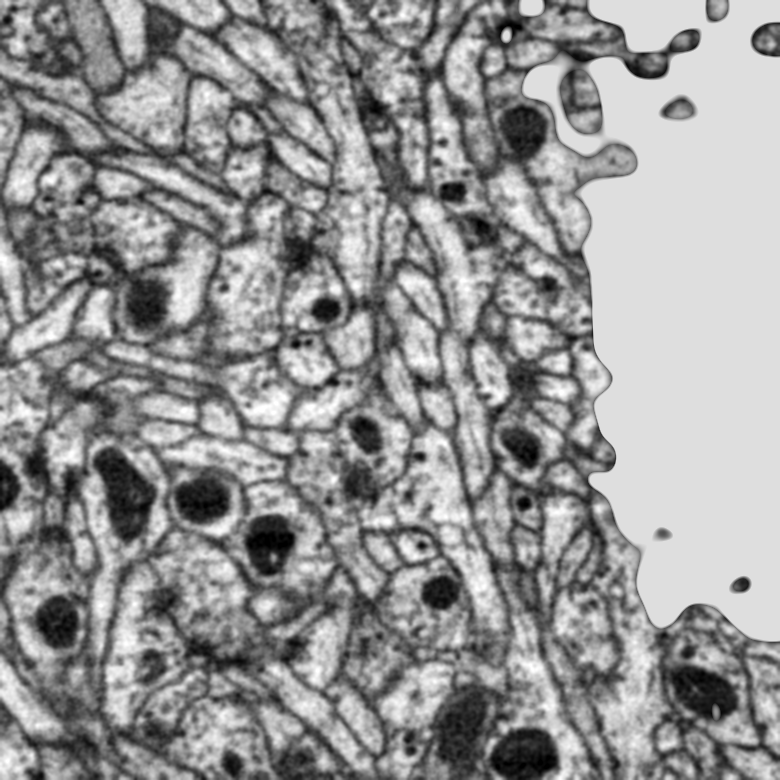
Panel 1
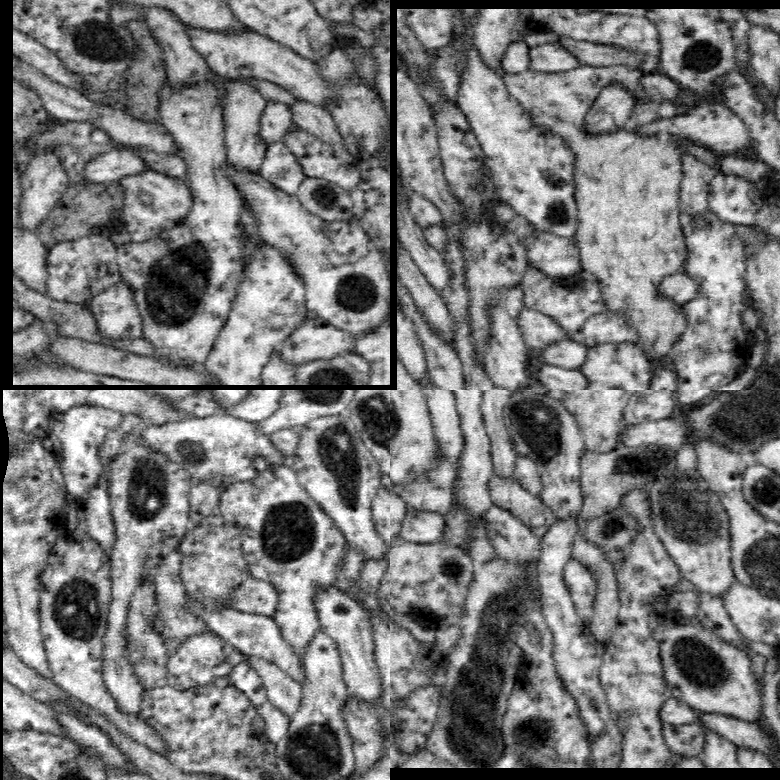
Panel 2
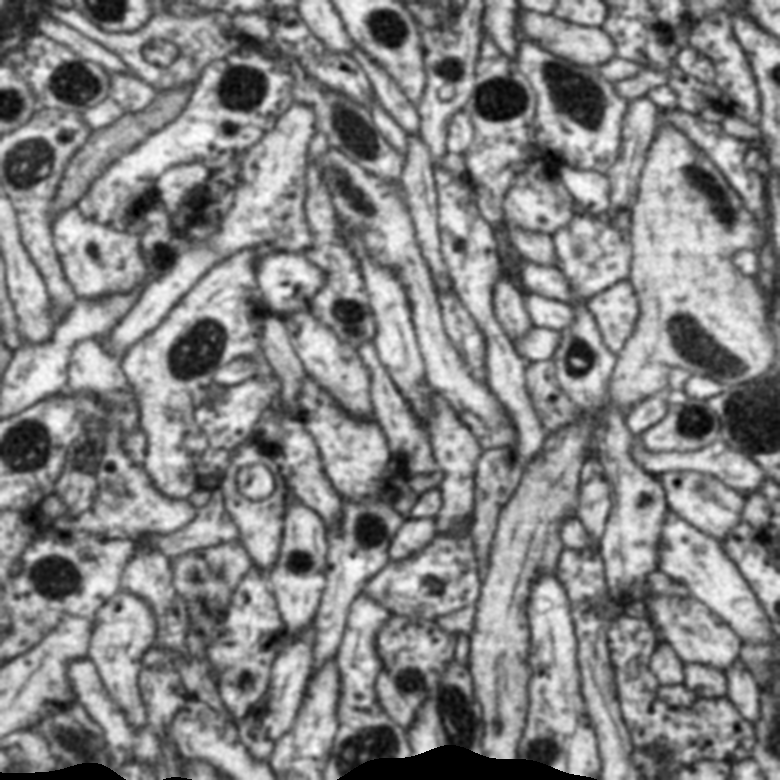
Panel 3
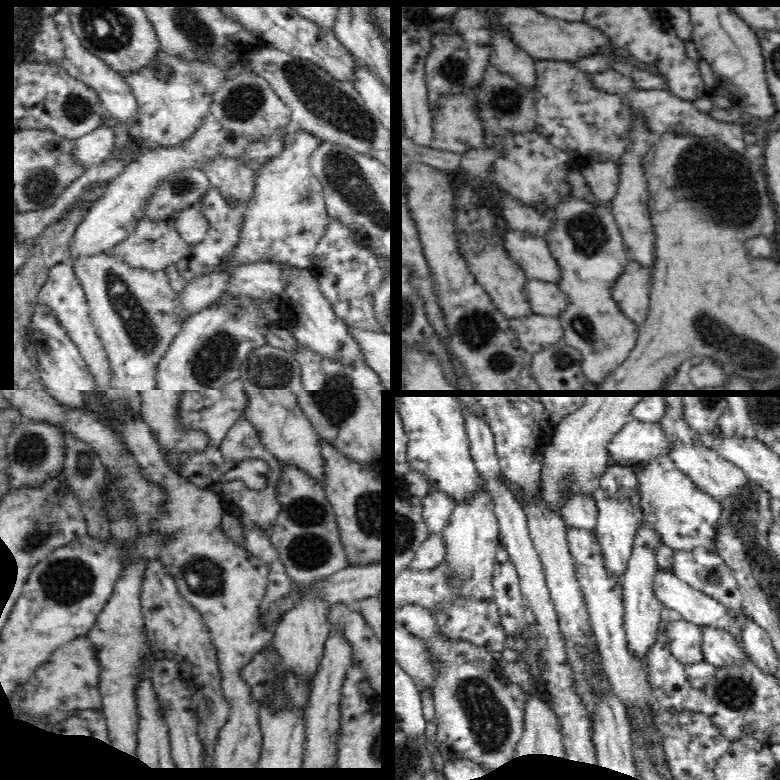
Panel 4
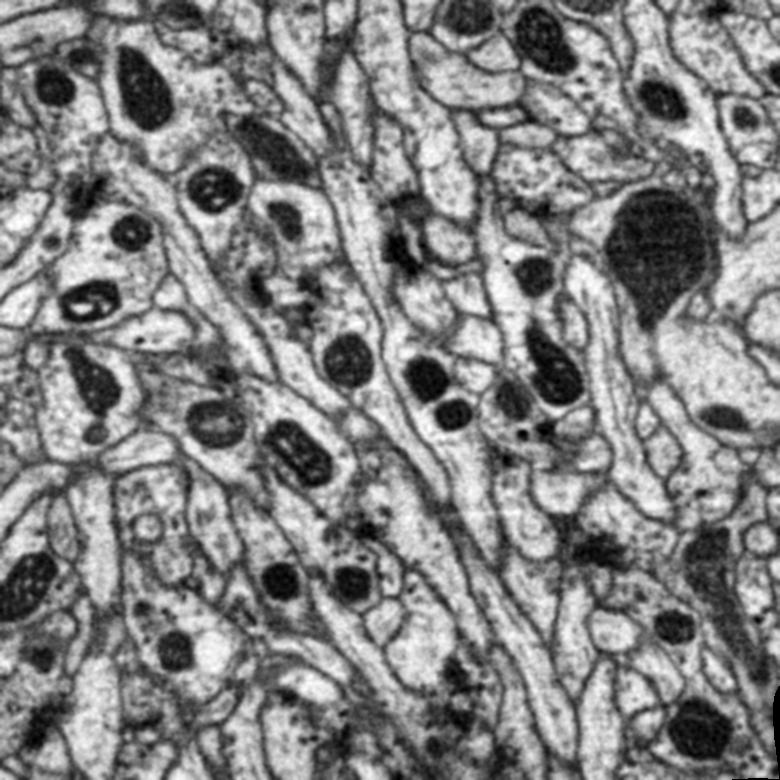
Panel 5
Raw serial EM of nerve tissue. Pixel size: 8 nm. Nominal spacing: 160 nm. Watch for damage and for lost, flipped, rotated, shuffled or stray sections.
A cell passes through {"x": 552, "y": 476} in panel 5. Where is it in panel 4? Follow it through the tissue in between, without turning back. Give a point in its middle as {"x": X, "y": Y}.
{"x": 640, "y": 441}

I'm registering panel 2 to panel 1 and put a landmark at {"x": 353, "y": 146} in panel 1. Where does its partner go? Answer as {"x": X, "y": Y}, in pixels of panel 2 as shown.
{"x": 385, "y": 128}

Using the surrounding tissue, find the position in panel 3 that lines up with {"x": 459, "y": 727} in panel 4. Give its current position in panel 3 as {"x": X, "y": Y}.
{"x": 428, "y": 727}

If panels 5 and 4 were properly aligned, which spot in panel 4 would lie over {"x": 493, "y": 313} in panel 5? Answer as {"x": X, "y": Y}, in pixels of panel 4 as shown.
{"x": 544, "y": 263}

